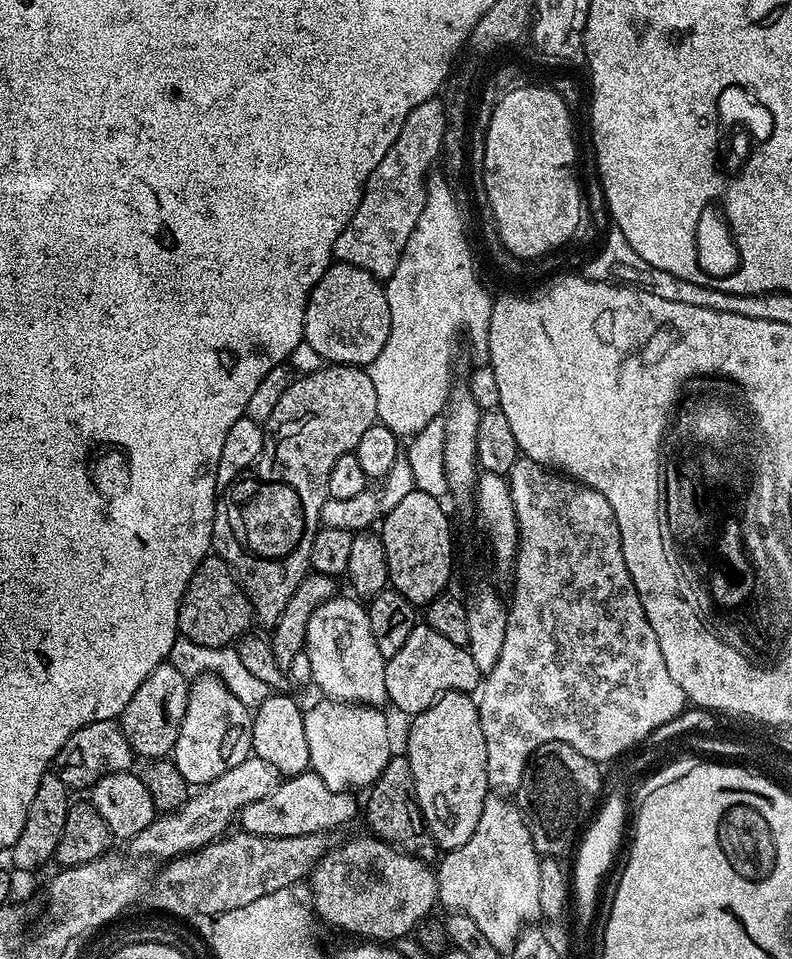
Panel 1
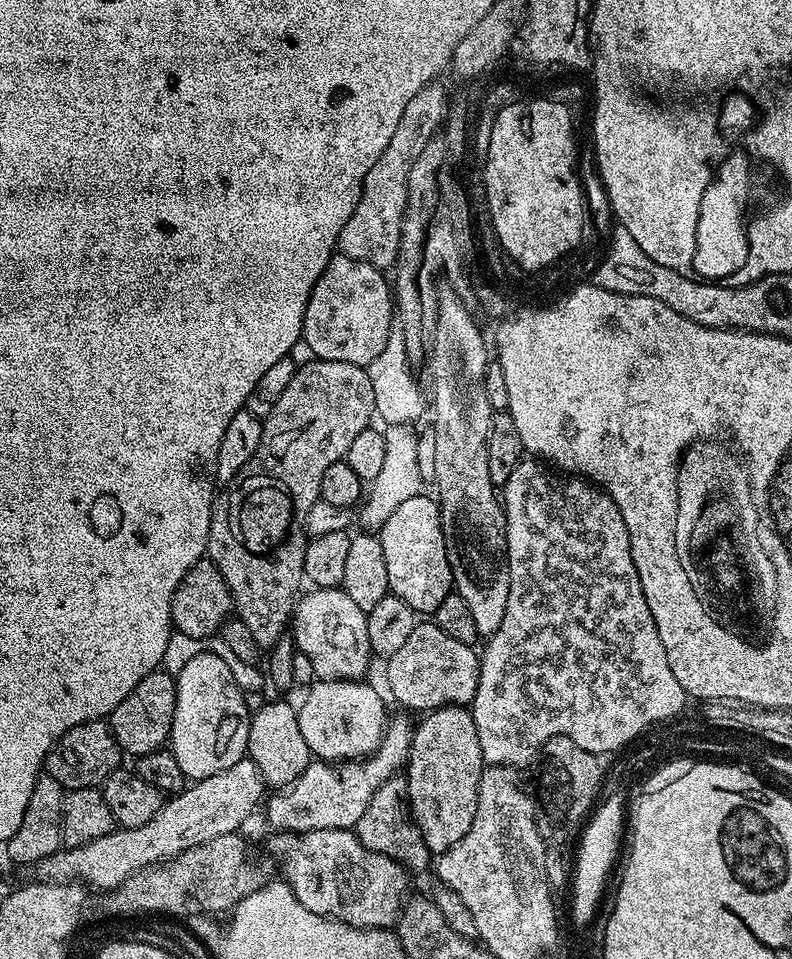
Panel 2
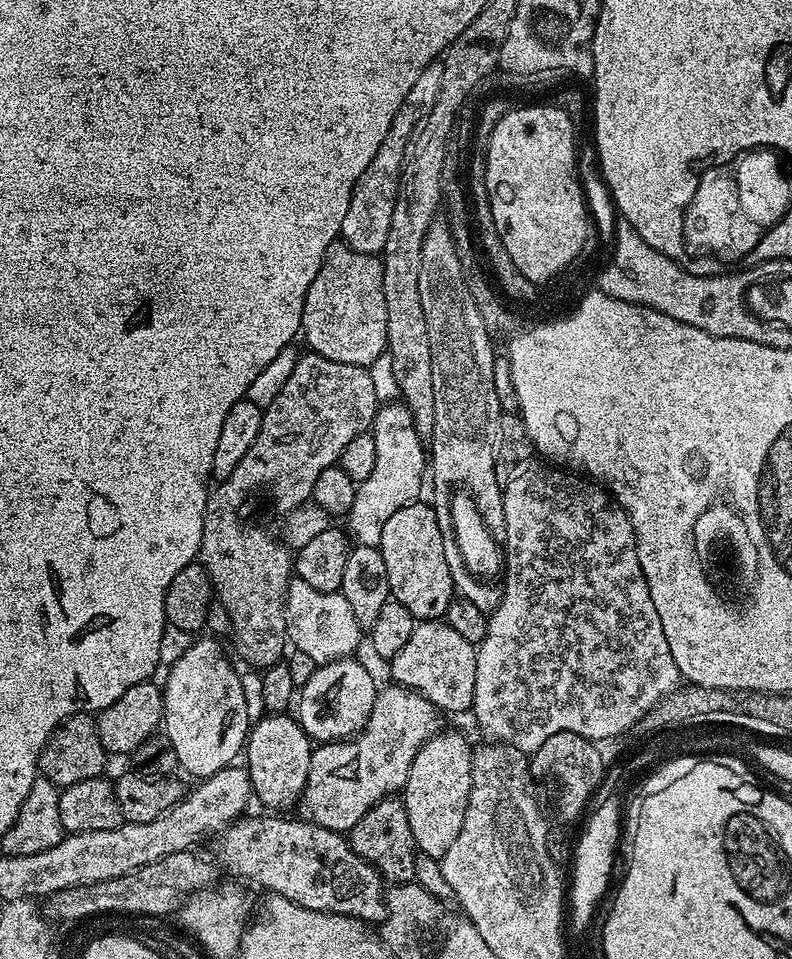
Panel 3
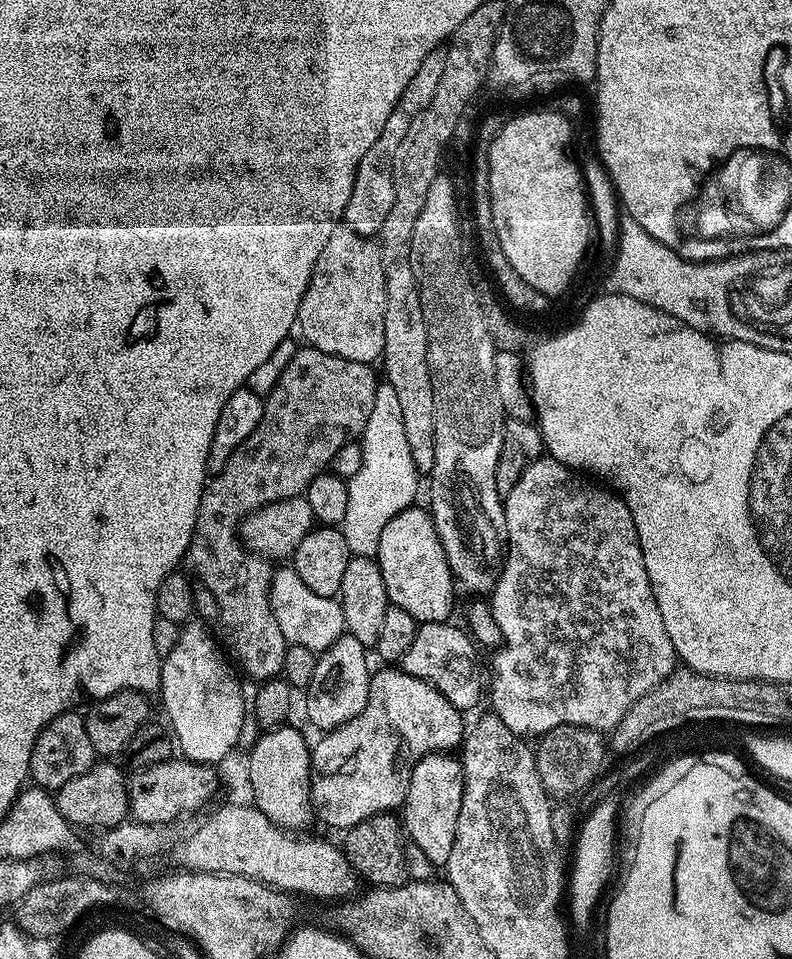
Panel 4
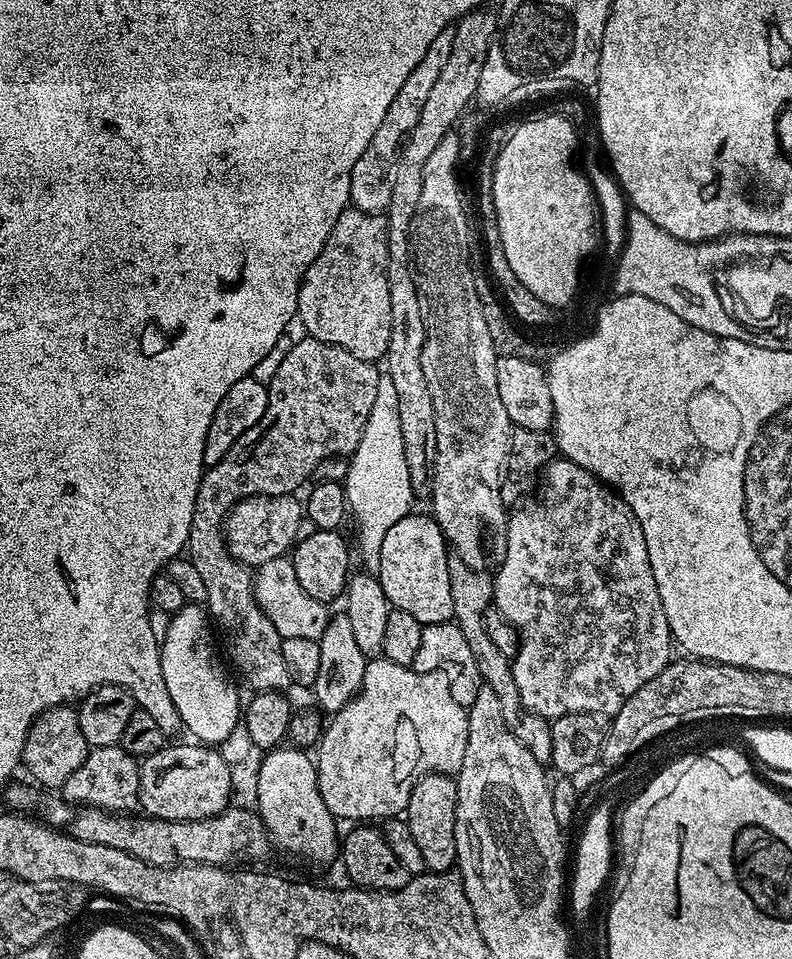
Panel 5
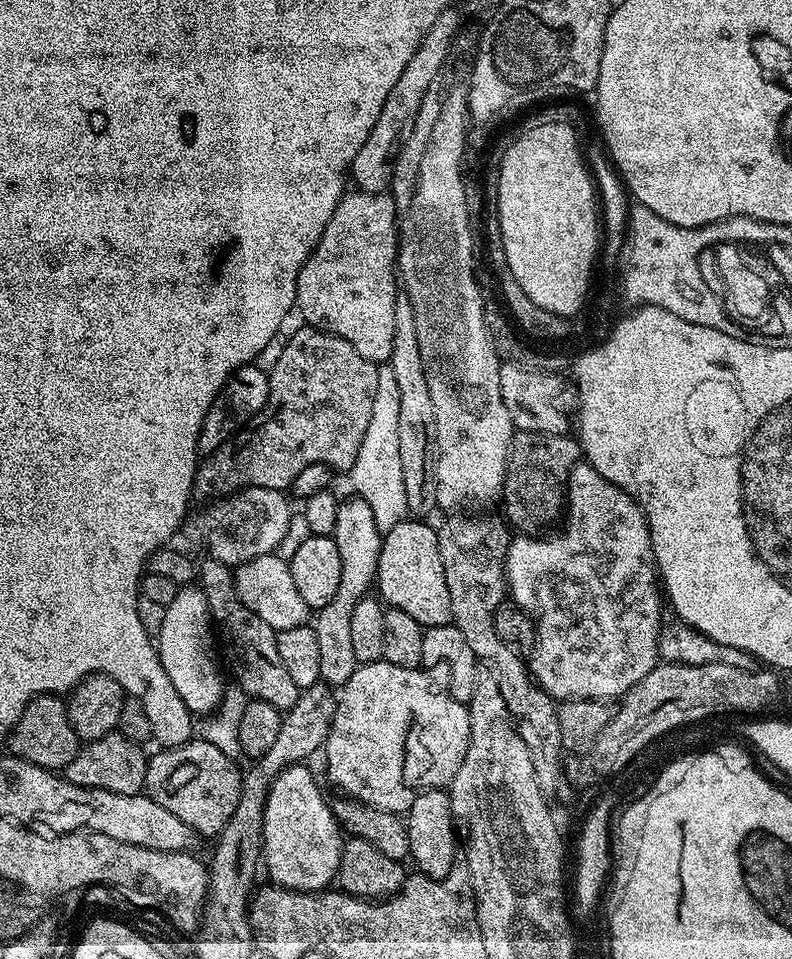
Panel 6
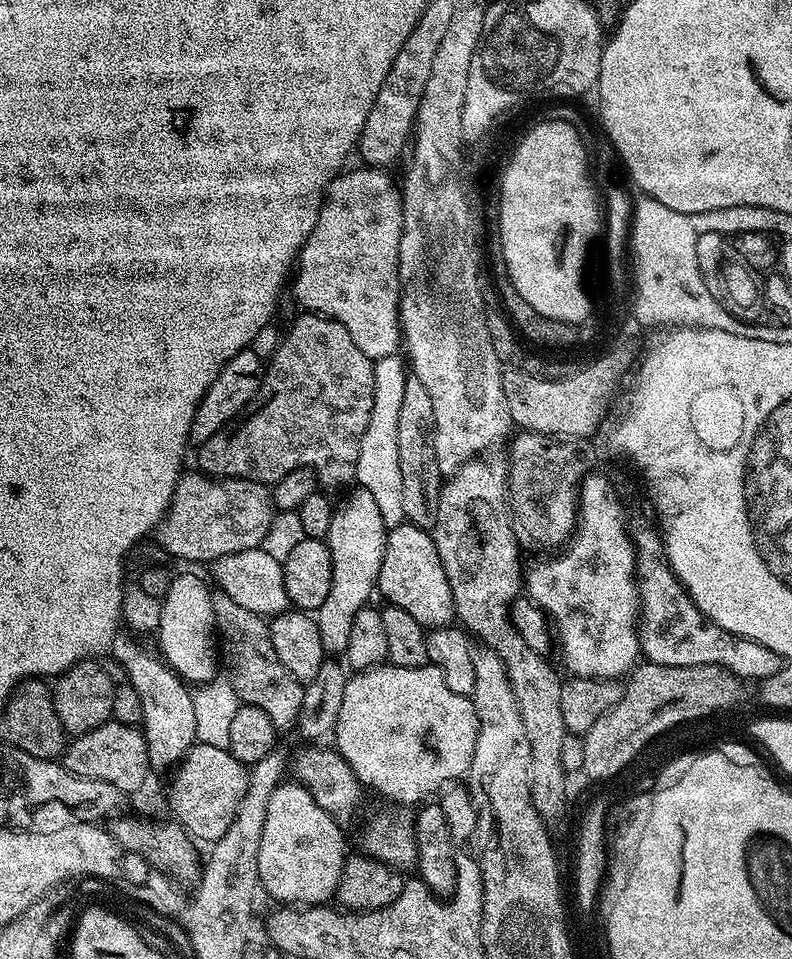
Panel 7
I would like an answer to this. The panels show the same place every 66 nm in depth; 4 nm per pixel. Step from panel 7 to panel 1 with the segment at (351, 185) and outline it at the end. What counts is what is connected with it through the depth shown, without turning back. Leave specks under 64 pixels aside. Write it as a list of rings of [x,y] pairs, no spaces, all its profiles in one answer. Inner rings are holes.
[[[339,262],[329,264],[308,299],[304,319],[306,344],[309,344],[324,359],[321,361],[367,366],[374,362],[374,358],[378,358],[378,354],[382,354],[382,346],[386,346],[386,338],[390,338],[390,306],[386,302],[384,284],[366,270],[356,266]]]

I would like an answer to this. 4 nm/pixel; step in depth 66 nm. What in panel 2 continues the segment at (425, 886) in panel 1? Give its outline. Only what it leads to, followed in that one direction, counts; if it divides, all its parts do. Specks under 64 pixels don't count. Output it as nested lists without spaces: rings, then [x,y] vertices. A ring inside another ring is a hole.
[[[353,829],[273,831],[271,835],[268,840],[268,852],[280,863],[279,875],[291,886],[294,898],[298,898],[298,902],[302,902],[306,910],[314,910],[314,914],[326,916],[330,920],[341,920],[355,928],[392,928],[399,921],[406,897],[409,895],[407,892],[410,873],[398,862],[386,858],[386,854],[378,854],[362,846]]]

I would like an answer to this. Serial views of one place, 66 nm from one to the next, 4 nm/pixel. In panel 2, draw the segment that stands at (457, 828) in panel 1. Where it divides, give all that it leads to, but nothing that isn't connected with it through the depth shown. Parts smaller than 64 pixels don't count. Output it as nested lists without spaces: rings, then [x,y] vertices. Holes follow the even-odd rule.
[[[464,706],[434,708],[419,725],[415,725],[412,733],[412,749],[408,752],[406,775],[410,802],[412,803],[412,819],[415,820],[422,838],[426,838],[426,846],[433,852],[449,852],[462,838],[466,838],[466,830],[470,830],[470,822],[474,822],[474,810],[478,810],[478,786],[480,773],[486,765],[482,746],[478,742],[478,730],[474,730],[472,713]]]

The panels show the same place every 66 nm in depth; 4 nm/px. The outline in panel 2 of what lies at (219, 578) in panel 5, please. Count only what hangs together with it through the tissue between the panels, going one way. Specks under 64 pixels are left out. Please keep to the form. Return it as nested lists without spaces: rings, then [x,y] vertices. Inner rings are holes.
[[[319,358],[309,359],[309,364],[301,363],[296,369],[296,373],[290,380],[290,384],[283,390],[281,396],[273,404],[270,414],[262,420],[264,433],[262,434],[262,442],[258,446],[258,450],[254,454],[254,458],[250,458],[250,462],[246,462],[246,466],[242,466],[242,470],[230,483],[223,489],[224,492],[215,497],[212,506],[212,521],[210,522],[210,534],[208,535],[208,551],[207,559],[214,562],[214,566],[218,566],[218,570],[222,570],[222,578],[226,578],[226,586],[232,595],[232,606],[235,615],[245,624],[250,634],[254,636],[257,646],[261,650],[270,650],[278,643],[281,636],[285,635],[286,629],[289,627],[292,619],[292,613],[296,607],[298,597],[301,595],[302,587],[305,583],[304,578],[304,559],[306,558],[306,546],[310,539],[306,525],[308,522],[308,512],[314,506],[314,502],[320,499],[320,483],[322,482],[322,474],[326,474],[326,469],[334,466],[334,462],[338,462],[344,458],[346,450],[350,450],[350,445],[354,443],[354,437],[362,434],[362,430],[366,430],[373,423],[376,416],[376,407],[374,406],[374,386],[370,386],[370,374],[367,367],[351,364],[350,362],[334,362],[333,360],[321,360]]]

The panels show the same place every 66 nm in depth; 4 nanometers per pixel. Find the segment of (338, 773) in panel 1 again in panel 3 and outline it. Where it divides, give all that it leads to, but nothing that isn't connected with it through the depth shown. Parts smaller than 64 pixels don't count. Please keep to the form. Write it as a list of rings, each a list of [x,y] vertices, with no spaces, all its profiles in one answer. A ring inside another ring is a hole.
[[[357,658],[335,660],[321,664],[310,674],[310,682],[298,692],[298,723],[312,742],[347,740],[363,730],[376,701],[378,683],[368,673],[368,668]]]

